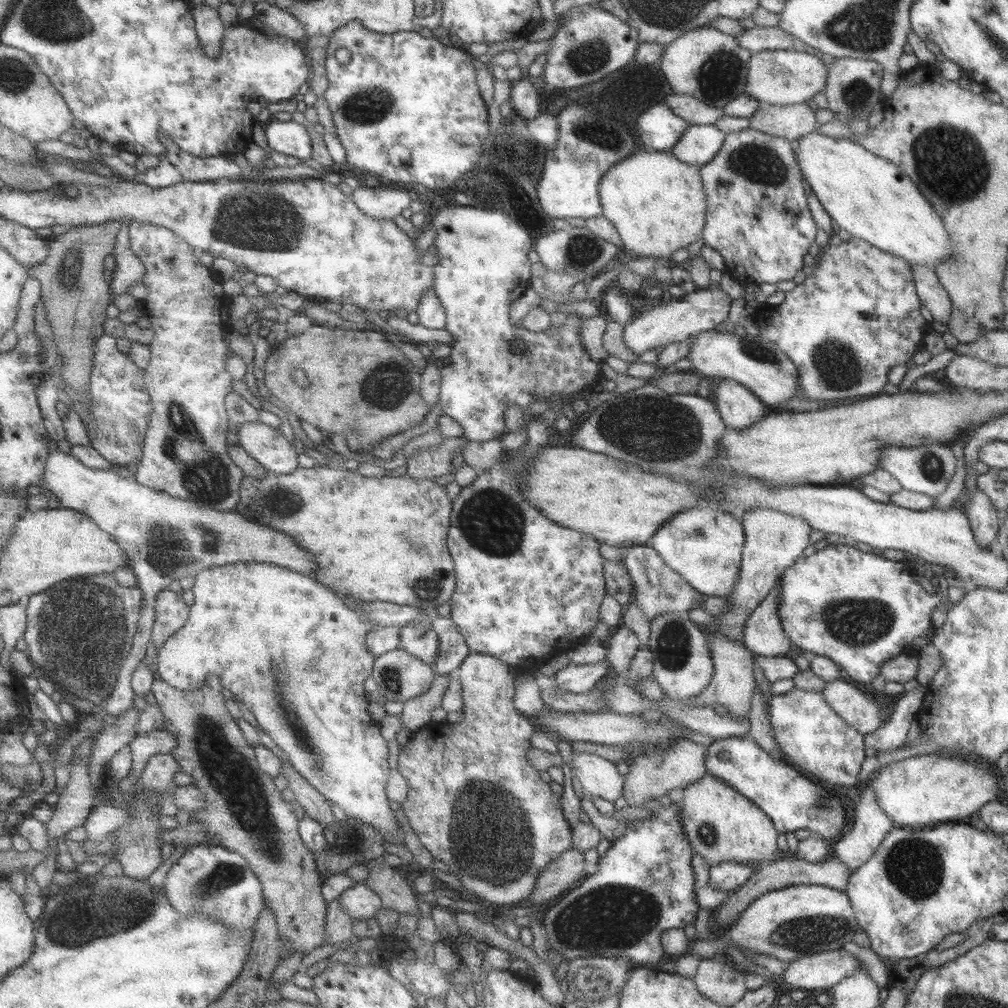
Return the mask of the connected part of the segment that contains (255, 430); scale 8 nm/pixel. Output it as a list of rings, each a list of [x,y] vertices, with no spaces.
[[[246,422],[239,426],[238,435],[241,446],[268,471],[294,474],[300,469],[300,454],[279,428],[264,422]]]

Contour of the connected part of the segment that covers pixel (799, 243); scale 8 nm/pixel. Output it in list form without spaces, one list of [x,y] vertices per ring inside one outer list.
[[[748,127],[728,133],[714,158],[700,167],[700,178],[708,201],[702,238],[706,245],[718,250],[724,257],[724,272],[743,286],[792,280],[806,266],[804,257],[815,242],[818,227],[809,210],[808,186],[795,154],[793,142]]]

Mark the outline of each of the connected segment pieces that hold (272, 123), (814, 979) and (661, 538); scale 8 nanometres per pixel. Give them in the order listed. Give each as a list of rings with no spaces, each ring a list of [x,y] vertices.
[[[271,119],[266,125],[266,135],[273,151],[296,156],[303,161],[315,153],[308,126],[296,120],[281,122]]]
[[[844,948],[808,955],[789,961],[782,973],[783,984],[791,990],[831,990],[842,978],[864,967],[862,964]]]
[[[706,501],[667,518],[664,526],[648,543],[656,549],[665,563],[688,581],[701,594],[727,597],[738,578],[745,533],[740,518],[722,512],[715,501]]]

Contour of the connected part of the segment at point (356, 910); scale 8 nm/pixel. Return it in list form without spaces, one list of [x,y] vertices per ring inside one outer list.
[[[358,883],[348,888],[340,896],[340,903],[354,920],[373,920],[384,908],[384,900],[366,883]]]

